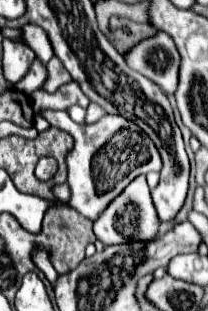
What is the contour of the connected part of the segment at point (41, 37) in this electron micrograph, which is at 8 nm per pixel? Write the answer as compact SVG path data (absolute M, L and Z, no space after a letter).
M27 23L21 27L21 37L31 37L29 45L31 49L35 51L37 57L41 57L41 61L49 61L53 57L53 47L51 47L51 41L45 33L45 29L41 29L39 25L33 25L33 23Z

